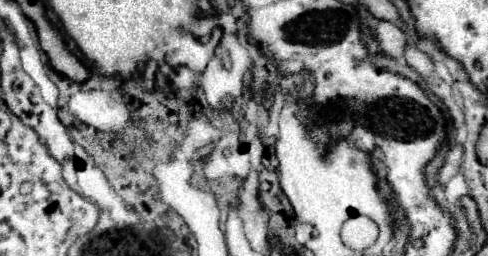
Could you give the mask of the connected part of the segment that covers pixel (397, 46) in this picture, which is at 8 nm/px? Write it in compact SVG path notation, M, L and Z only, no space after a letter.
M377 22L375 24L375 36L377 36L377 42L379 42L383 54L387 54L391 58L403 54L405 44L407 44L407 36L395 24L391 24L391 22Z

